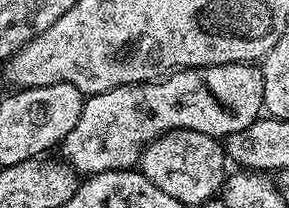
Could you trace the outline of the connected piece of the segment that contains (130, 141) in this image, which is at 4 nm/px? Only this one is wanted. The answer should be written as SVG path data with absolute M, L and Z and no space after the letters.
M245 63L243 65L215 65L214 67L202 67L201 69L178 69L176 72L168 74L168 76L160 78L159 81L143 81L141 85L123 85L122 87L114 87L105 93L91 94L84 102L82 115L78 119L78 123L74 123L74 131L70 131L70 135L66 135L66 139L60 142L58 153L80 175L91 175L102 171L110 171L111 169L134 169L140 164L140 156L143 155L144 148L154 139L158 139L162 134L171 131L171 129L193 129L194 131L202 131L211 137L223 139L230 133L237 133L246 127L250 127L250 123L254 123L262 116L263 109L264 71L259 64Z

